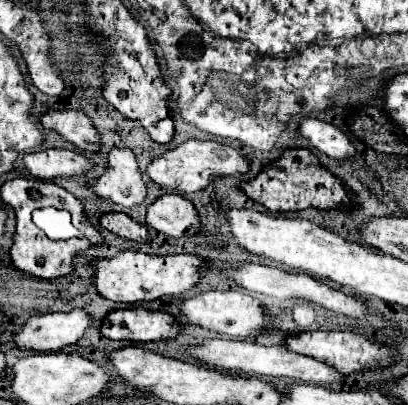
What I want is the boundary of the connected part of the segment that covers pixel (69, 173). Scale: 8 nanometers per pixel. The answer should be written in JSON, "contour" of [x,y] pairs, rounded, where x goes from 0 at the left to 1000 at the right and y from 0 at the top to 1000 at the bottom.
{"contour":[[[120,365],[61,380],[61,410],[96,444],[140,444],[140,440],[203,435],[228,415],[228,400],[179,370]]]}

